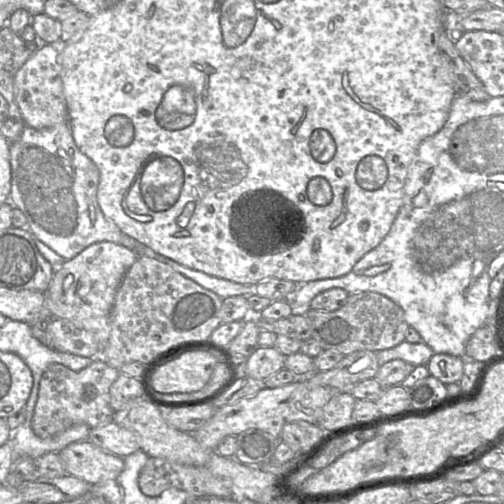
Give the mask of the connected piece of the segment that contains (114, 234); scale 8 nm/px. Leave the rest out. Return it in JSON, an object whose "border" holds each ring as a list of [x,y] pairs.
{"border":[[[68,123],[43,129],[25,125],[20,137],[10,143],[10,165],[10,203],[25,215],[26,227],[36,238],[38,250],[55,269],[61,267],[65,261],[76,257],[92,244],[121,243],[122,231],[105,217],[97,201],[99,169],[77,147]]]}

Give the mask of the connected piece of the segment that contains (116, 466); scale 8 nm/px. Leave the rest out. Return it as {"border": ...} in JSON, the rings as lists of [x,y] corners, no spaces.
{"border":[[[89,440],[69,444],[59,452],[67,474],[89,484],[117,478],[124,469],[124,459]]]}

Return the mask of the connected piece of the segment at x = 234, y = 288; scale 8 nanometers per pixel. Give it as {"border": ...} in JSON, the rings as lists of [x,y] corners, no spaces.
{"border":[[[170,259],[170,266],[180,274],[193,280],[202,287],[216,293],[221,299],[232,296],[247,296],[252,293],[252,286],[208,275],[202,271],[183,266]]]}

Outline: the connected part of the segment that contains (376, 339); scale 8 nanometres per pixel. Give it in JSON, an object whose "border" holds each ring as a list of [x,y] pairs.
{"border":[[[377,292],[349,294],[344,306],[335,311],[308,309],[304,315],[311,333],[323,350],[337,350],[343,355],[360,350],[380,351],[390,349],[406,339],[408,323],[402,308],[386,296]]]}

